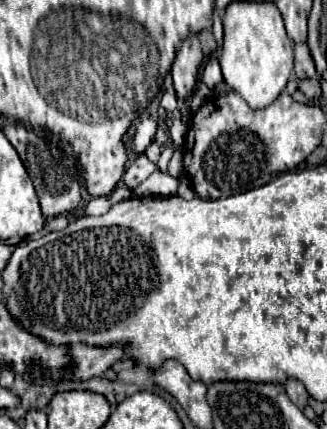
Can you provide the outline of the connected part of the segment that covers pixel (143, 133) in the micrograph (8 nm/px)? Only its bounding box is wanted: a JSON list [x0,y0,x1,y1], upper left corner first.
[131,119,155,153]

